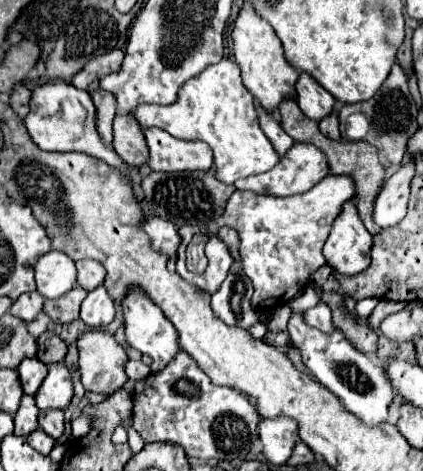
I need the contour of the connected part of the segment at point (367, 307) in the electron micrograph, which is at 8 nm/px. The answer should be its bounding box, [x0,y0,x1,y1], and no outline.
[357,297,379,321]

